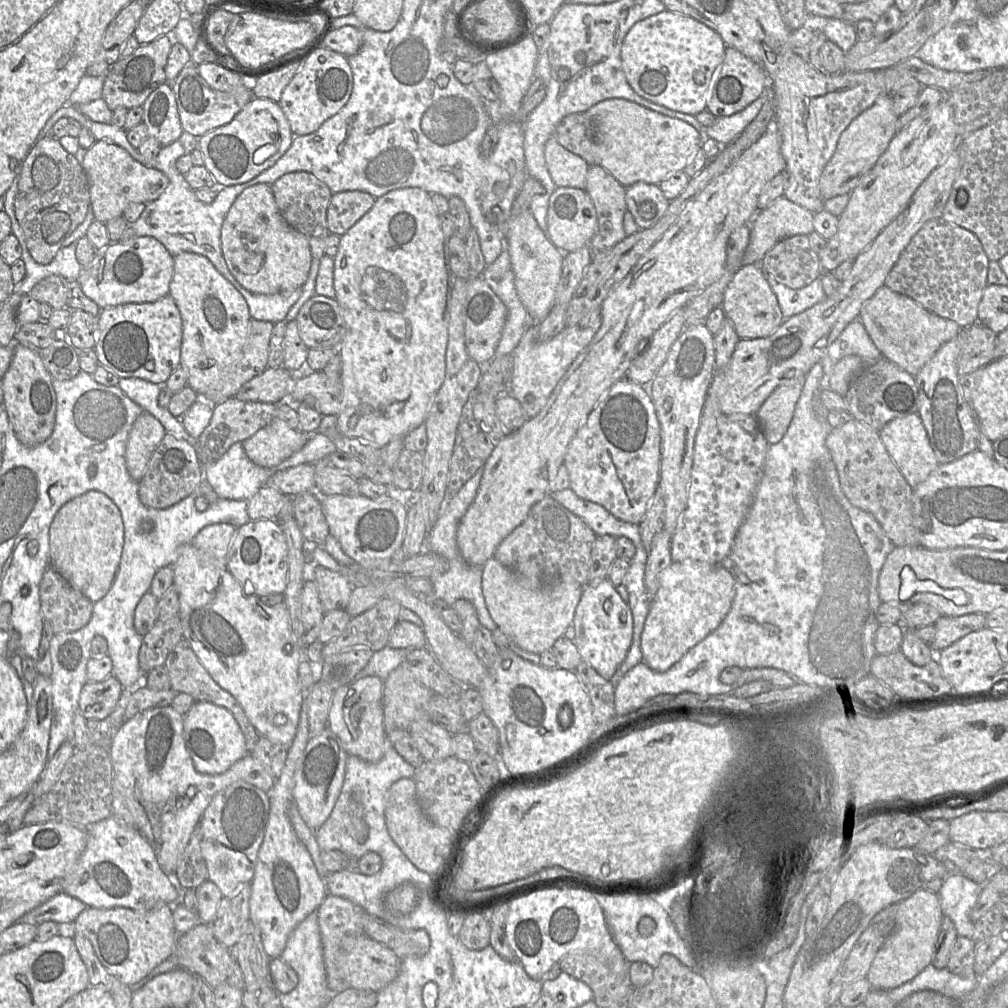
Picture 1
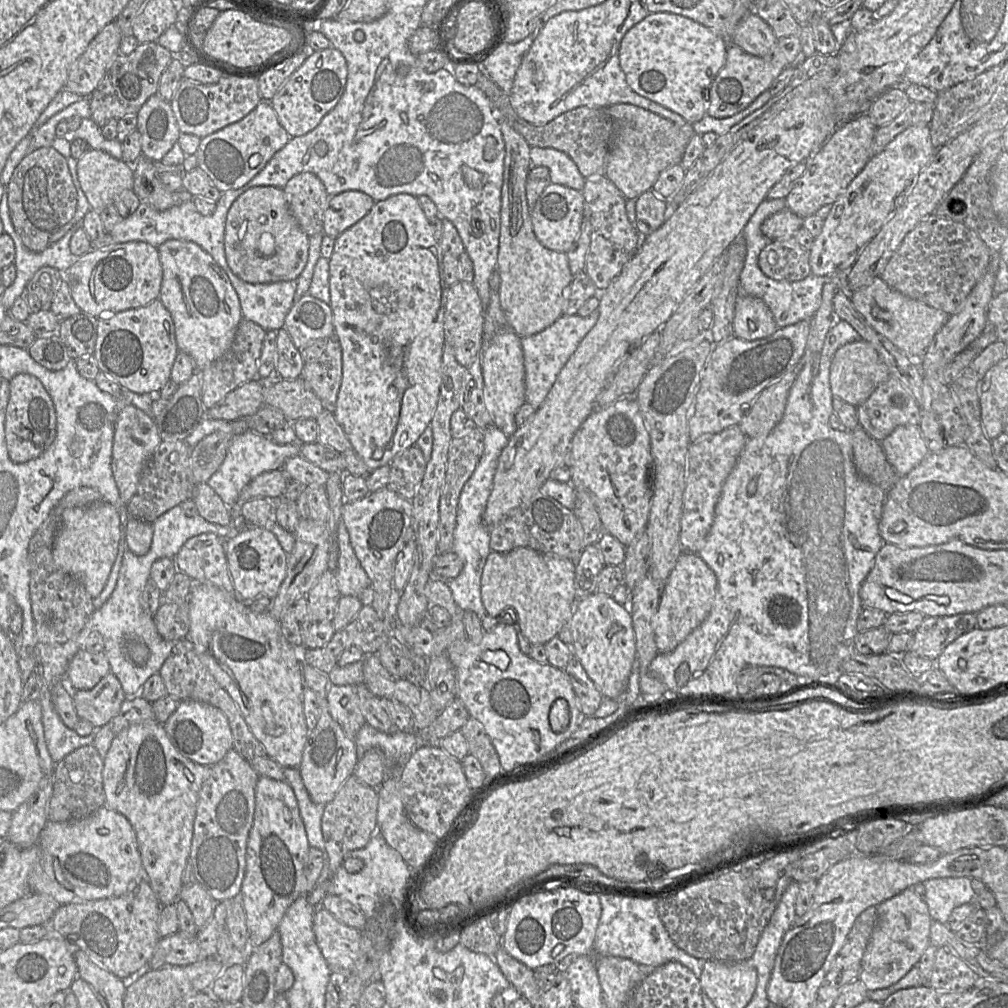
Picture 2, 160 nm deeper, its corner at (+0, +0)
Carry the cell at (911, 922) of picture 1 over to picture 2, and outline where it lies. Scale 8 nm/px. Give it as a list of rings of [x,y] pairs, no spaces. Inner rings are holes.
[[[912,888],[883,901],[876,909],[877,921],[865,949],[858,978],[869,991],[888,988],[918,964],[930,944],[932,924],[926,902]]]

